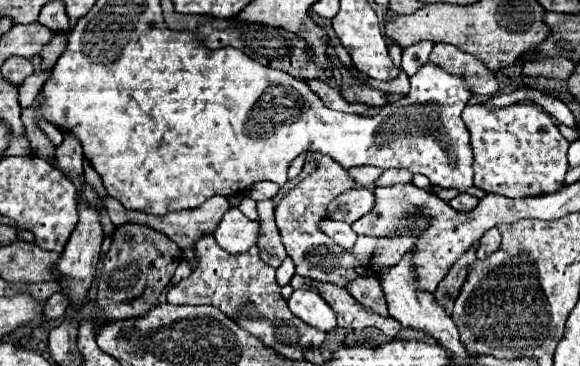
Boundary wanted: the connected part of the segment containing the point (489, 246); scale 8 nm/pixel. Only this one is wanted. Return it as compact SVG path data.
M497 228L487 230L487 232L483 234L483 238L481 238L479 248L477 248L477 258L479 258L479 260L485 260L485 258L491 256L493 252L497 252L499 246L501 246L501 234L499 234L499 230L497 230Z

